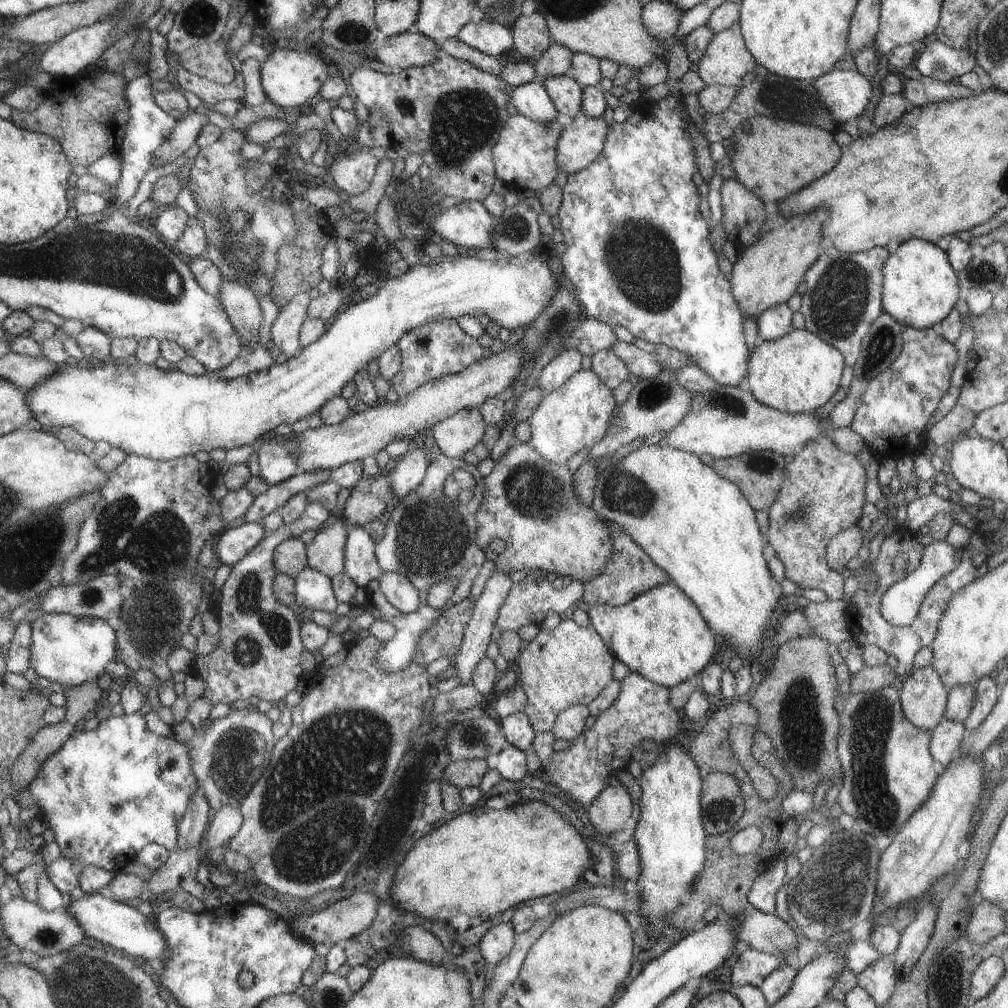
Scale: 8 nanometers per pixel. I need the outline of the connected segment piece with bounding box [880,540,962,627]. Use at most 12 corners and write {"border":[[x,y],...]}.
{"border":[[935,540],[920,566],[883,589],[882,618],[916,618],[924,595],[960,564],[961,549]]}

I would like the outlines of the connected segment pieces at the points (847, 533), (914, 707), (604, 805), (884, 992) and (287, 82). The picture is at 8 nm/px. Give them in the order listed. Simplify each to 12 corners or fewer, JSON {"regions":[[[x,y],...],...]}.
{"regions":[[[858,525],[840,531],[824,556],[841,573],[858,555],[862,530]],[[932,666],[899,690],[904,716],[925,731],[943,719],[949,690]],[[608,783],[588,808],[596,832],[624,828],[632,801],[622,785]],[[892,956],[857,974],[877,1006],[888,1002],[898,981]],[[270,52],[262,74],[269,100],[309,107],[331,77],[320,54]]]}

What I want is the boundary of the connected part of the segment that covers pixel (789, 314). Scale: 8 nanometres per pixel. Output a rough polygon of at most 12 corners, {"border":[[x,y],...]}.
{"border":[[780,303],[757,316],[757,331],[773,341],[793,329],[793,312]]}

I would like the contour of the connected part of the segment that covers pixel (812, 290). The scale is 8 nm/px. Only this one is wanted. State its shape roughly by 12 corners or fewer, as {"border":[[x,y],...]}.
{"border":[[830,247],[803,278],[805,328],[846,366],[882,314],[886,247]]}

